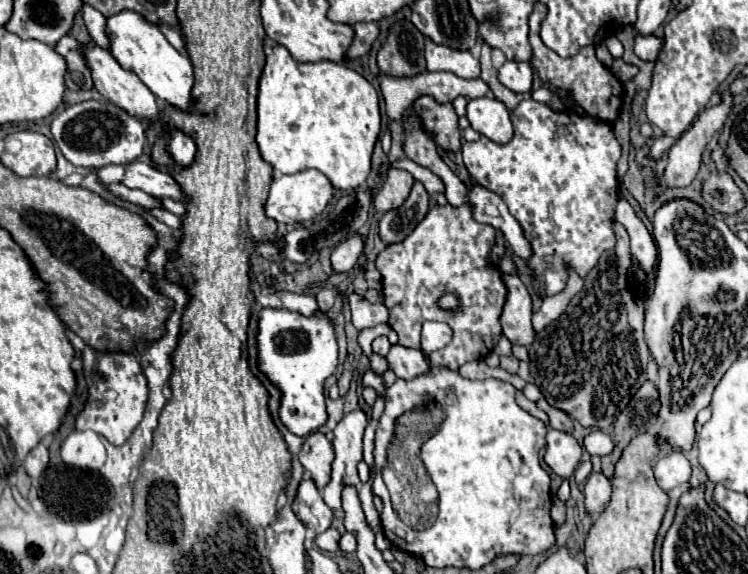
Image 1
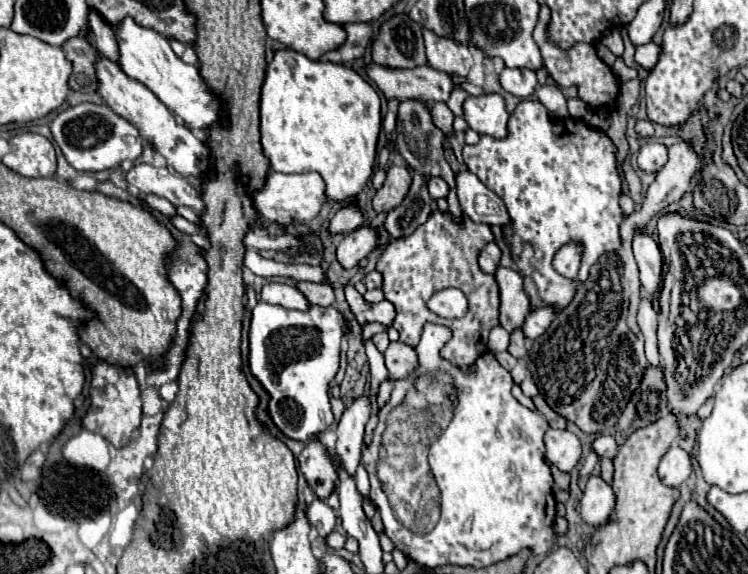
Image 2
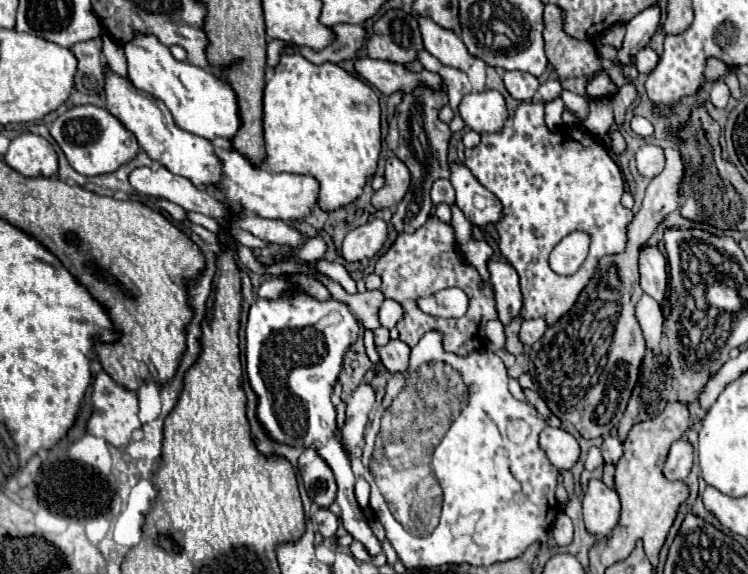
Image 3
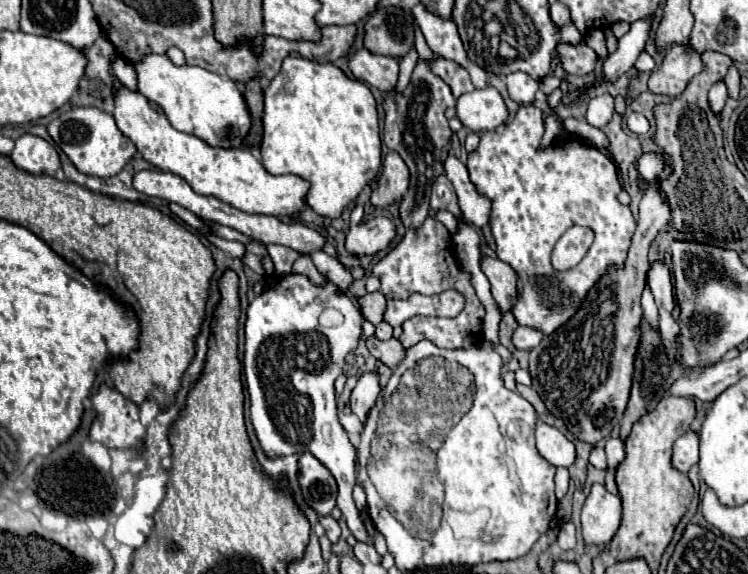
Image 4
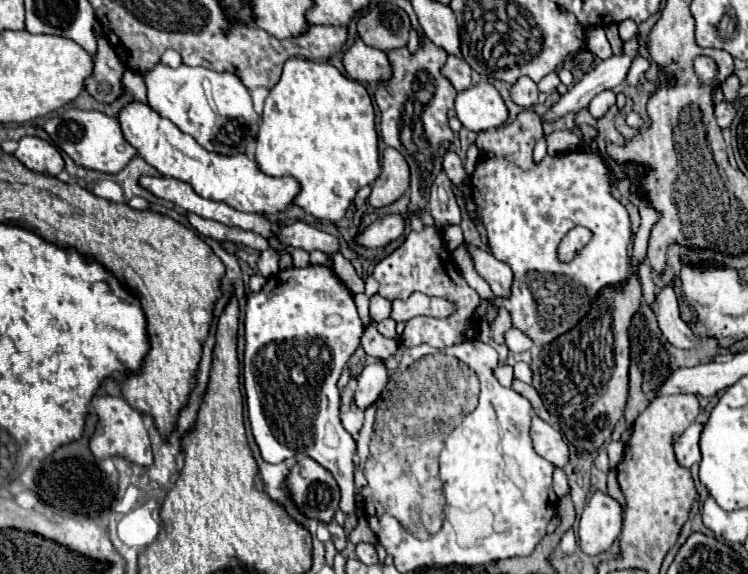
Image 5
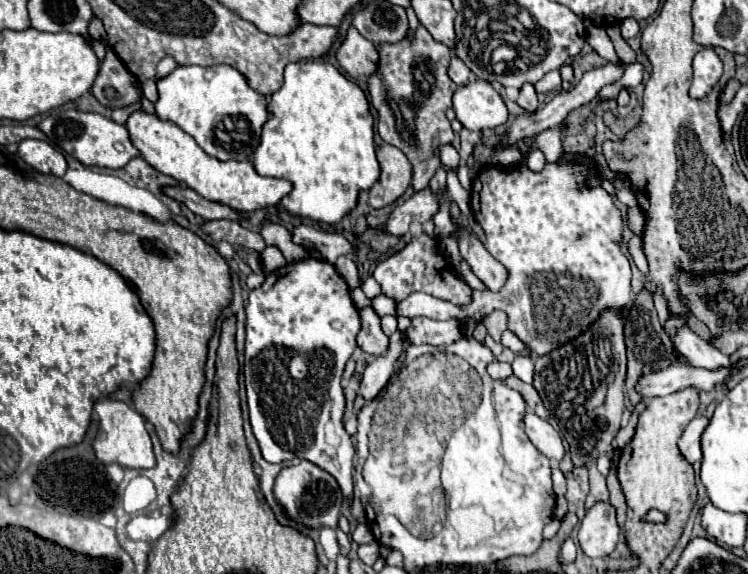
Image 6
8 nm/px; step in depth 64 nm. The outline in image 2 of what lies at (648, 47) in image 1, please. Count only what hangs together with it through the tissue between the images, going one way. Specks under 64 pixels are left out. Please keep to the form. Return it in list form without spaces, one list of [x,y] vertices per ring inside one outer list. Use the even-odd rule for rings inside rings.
[[[648,42],[648,44],[642,44],[640,48],[636,48],[636,62],[638,62],[638,66],[642,66],[646,70],[652,70],[656,66],[658,56],[660,56],[660,46],[656,46],[654,42]]]

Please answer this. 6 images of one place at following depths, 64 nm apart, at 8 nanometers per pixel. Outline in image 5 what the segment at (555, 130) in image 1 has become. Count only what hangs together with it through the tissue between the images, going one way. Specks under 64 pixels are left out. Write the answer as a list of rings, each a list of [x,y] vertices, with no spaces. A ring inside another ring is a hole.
[[[530,110],[518,114],[518,118],[508,126],[478,132],[476,146],[484,148],[484,156],[470,178],[472,200],[476,204],[478,218],[486,228],[490,252],[498,260],[506,262],[514,272],[510,296],[494,298],[494,304],[498,308],[504,306],[512,316],[512,326],[522,330],[538,348],[572,330],[590,312],[592,302],[604,292],[604,288],[622,288],[630,274],[626,250],[630,242],[630,218],[626,208],[610,194],[608,166],[598,154],[580,150],[556,158],[546,156],[540,164],[534,164],[532,150],[542,136],[542,120]],[[574,226],[588,226],[592,238],[570,262],[562,262],[558,260],[558,244]]]

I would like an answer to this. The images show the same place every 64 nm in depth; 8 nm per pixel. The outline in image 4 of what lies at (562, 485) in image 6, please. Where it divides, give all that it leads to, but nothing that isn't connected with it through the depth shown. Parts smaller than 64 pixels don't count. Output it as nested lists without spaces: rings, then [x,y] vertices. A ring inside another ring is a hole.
[[[558,468],[556,470],[556,476],[554,476],[554,482],[556,482],[556,496],[558,496],[558,492],[562,494],[566,494],[566,490],[568,490],[568,480],[570,480],[570,476],[568,476],[568,470],[566,468]]]

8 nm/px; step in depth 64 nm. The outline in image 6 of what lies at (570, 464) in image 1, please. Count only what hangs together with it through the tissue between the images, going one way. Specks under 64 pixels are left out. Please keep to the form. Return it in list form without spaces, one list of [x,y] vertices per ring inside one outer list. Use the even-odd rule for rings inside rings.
[[[526,410],[524,416],[524,426],[526,426],[526,434],[532,440],[532,444],[536,444],[536,448],[548,456],[550,460],[558,462],[564,458],[564,446],[562,446],[562,438],[560,434],[550,426],[548,420],[542,420],[540,416],[536,416],[532,410]]]

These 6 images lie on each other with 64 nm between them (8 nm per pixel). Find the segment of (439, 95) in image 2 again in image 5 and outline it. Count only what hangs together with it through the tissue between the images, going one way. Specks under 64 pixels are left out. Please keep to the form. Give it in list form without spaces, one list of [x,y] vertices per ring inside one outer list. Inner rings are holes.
[[[360,38],[344,52],[342,64],[352,80],[376,84],[376,80],[388,80],[388,58],[386,52],[366,46]]]

